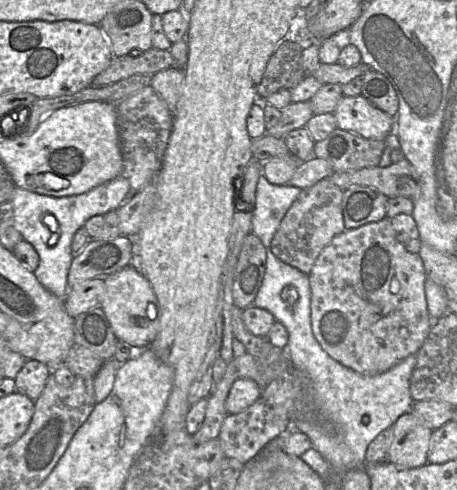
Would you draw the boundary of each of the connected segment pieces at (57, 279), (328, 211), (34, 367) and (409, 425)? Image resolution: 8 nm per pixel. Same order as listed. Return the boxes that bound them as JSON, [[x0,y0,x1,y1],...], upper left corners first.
[[12,172,130,299],[272,179,346,275],[15,360,51,401],[388,412,432,468]]

